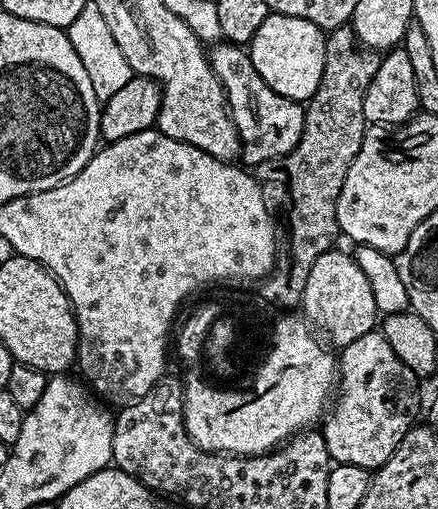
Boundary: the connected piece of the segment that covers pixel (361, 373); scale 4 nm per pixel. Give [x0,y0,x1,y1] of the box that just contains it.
[319,331,421,471]

